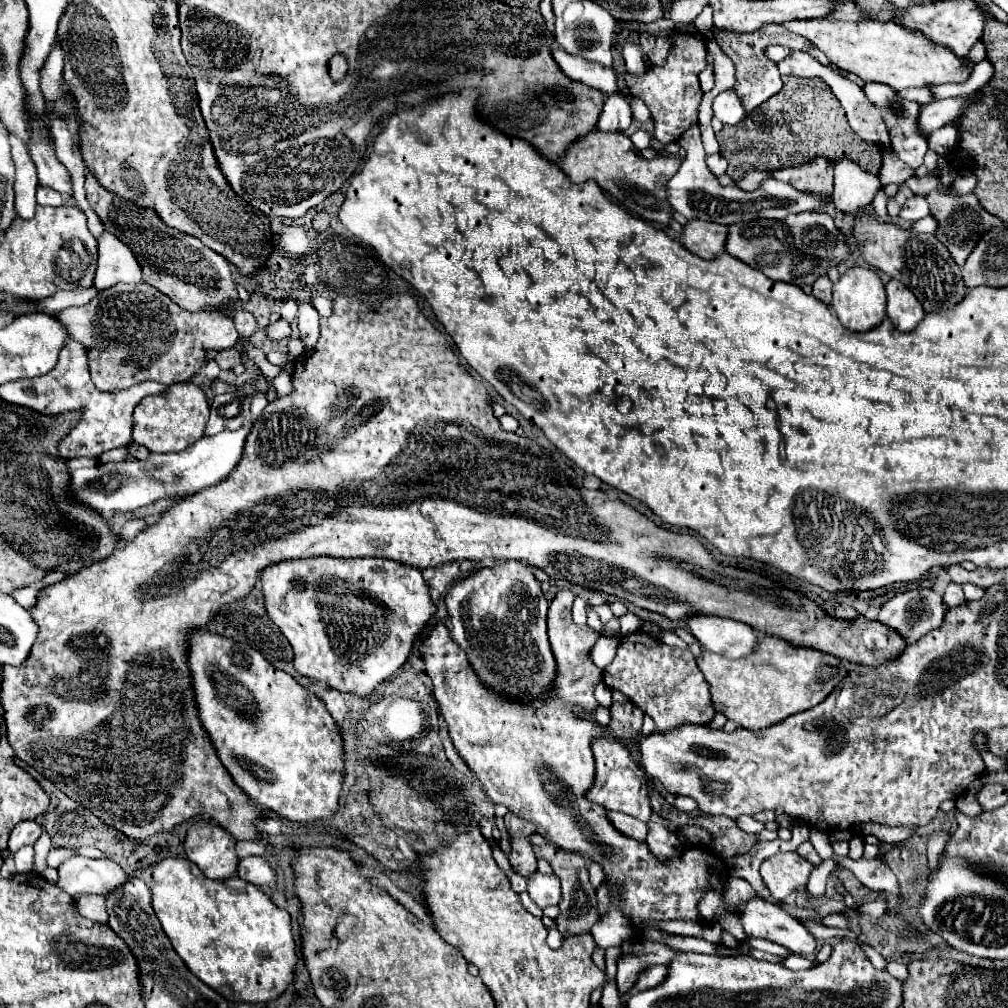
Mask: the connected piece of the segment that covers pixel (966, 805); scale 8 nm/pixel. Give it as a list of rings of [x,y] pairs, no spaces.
[[[969,791],[963,793],[955,803],[957,803],[957,809],[963,809],[963,813],[965,813],[967,817],[977,817],[977,815],[983,813],[977,797],[975,797],[973,793],[969,793]]]

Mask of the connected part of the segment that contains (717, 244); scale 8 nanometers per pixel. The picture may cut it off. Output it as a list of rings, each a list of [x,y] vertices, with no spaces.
[[[687,221],[687,225],[683,225],[681,243],[701,259],[713,259],[717,253],[723,253],[725,235],[725,225],[715,225],[707,221]]]

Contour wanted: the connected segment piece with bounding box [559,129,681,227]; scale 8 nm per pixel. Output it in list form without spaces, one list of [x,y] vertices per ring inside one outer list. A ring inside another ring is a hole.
[[[599,129],[579,137],[565,151],[559,163],[561,171],[569,177],[571,183],[585,183],[587,179],[593,179],[613,203],[625,207],[631,215],[661,227],[671,219],[671,205],[667,205],[665,189],[667,181],[677,173],[679,165],[681,159],[673,155],[659,155],[647,161],[639,155],[625,133],[605,133]]]

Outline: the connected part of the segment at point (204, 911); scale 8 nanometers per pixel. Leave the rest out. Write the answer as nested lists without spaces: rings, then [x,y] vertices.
[[[163,859],[155,871],[153,883],[153,909],[187,969],[199,977],[205,985],[211,985],[229,1002],[263,1003],[277,999],[295,979],[295,941],[291,935],[291,917],[285,909],[279,909],[263,891],[255,885],[229,877],[223,881],[211,881],[203,877],[197,865],[187,859]]]

